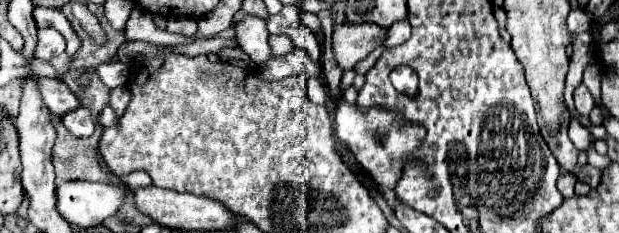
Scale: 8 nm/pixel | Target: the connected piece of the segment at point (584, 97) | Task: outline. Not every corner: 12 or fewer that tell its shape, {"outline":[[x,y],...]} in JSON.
{"outline":[[585,84],[575,90],[575,108],[587,116],[593,110],[591,92]]}

